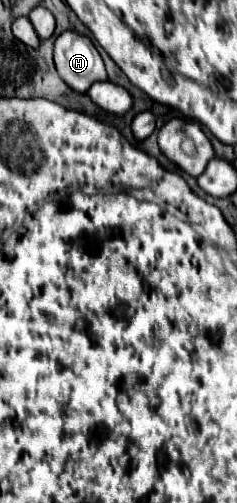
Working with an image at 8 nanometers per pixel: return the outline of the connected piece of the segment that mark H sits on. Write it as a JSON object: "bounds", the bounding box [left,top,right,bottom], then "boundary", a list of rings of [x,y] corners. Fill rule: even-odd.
{"bounds":[53,30,107,94],"boundary":[[[71,30],[57,36],[53,60],[59,78],[79,94],[85,94],[91,84],[107,80],[103,60],[91,38]]]}

